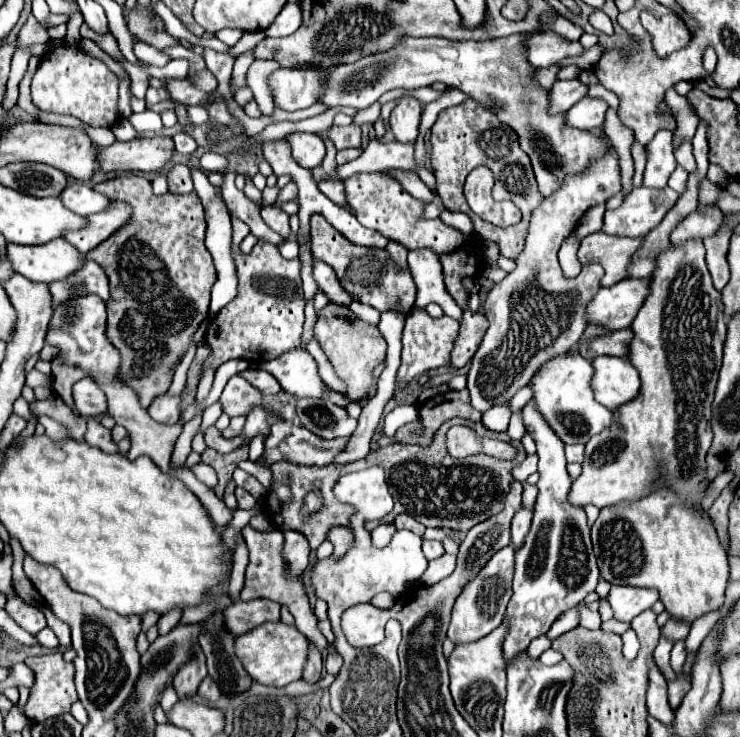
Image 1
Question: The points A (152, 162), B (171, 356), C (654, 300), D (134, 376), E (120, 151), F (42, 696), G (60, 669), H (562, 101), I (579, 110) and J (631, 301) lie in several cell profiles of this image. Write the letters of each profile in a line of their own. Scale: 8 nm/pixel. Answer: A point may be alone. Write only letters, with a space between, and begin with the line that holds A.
A E
B D
C
F G
H
I
J

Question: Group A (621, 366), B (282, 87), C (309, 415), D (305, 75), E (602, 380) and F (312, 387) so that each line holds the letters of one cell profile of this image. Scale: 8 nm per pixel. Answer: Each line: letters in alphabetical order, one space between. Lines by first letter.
A E
B D
C
F

